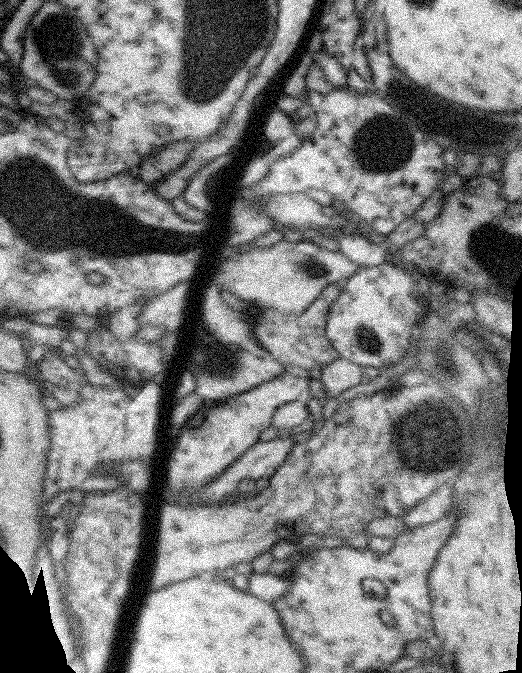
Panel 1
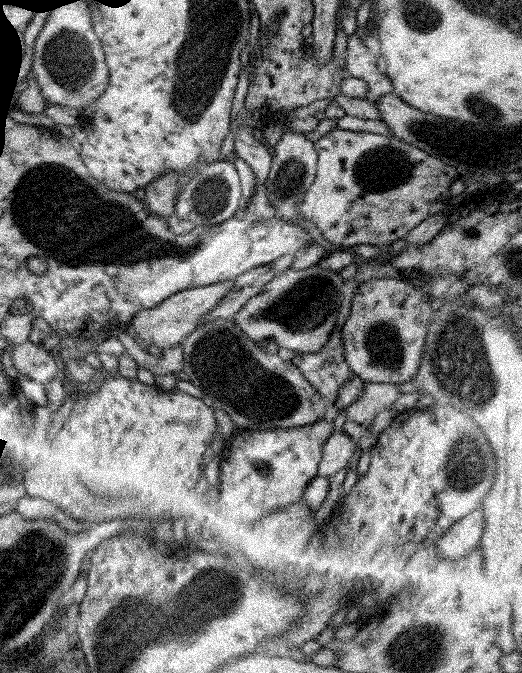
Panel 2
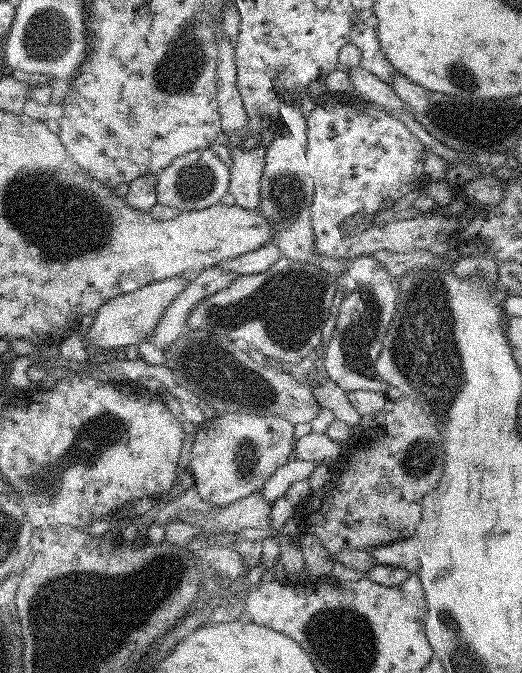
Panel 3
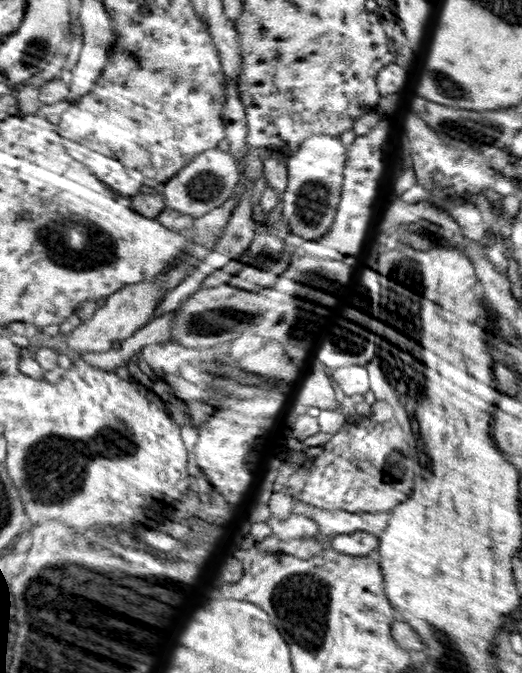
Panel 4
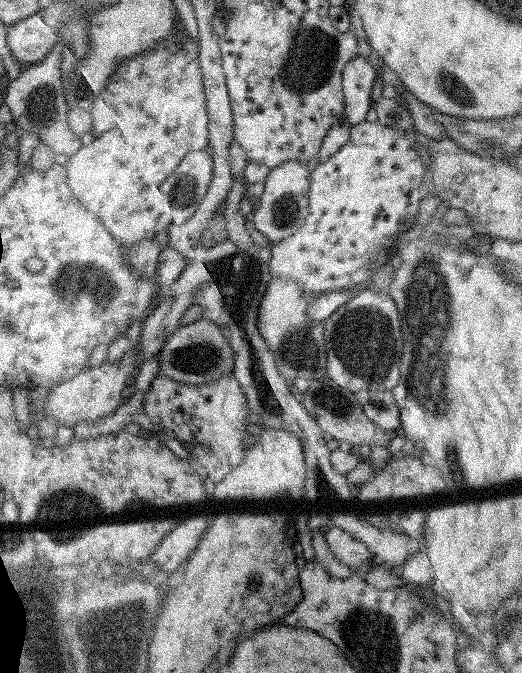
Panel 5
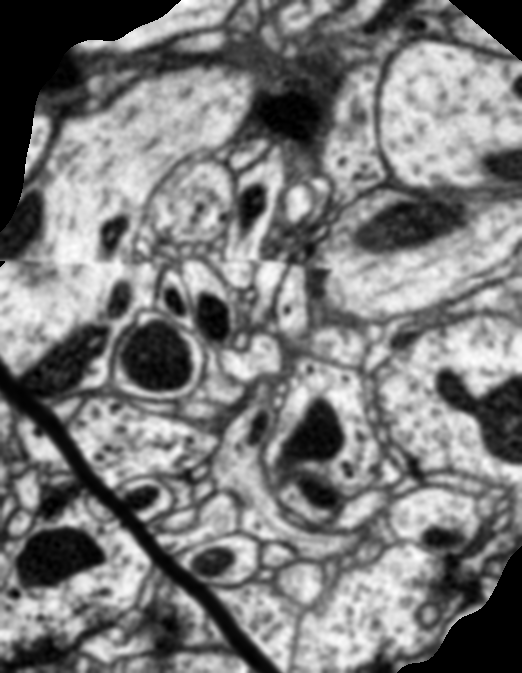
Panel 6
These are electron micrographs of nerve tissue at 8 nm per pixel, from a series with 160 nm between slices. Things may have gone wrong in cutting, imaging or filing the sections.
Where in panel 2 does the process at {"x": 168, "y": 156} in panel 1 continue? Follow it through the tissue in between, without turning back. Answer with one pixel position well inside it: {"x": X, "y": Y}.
{"x": 161, "y": 196}

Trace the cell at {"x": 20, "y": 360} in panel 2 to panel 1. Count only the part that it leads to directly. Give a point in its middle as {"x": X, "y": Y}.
{"x": 7, "y": 351}

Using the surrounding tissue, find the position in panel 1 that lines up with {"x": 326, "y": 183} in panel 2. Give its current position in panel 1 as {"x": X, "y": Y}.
{"x": 324, "y": 151}

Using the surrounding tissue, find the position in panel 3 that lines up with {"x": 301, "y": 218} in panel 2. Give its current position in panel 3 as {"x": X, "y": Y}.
{"x": 302, "y": 215}

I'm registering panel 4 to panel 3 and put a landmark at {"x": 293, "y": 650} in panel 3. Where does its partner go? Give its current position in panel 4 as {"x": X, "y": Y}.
{"x": 263, "y": 621}

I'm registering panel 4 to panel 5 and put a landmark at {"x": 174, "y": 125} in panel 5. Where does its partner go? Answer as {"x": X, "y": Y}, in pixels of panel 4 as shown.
{"x": 178, "y": 126}

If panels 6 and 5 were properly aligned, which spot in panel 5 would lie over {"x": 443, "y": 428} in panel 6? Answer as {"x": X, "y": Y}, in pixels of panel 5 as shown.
{"x": 127, "y": 485}

